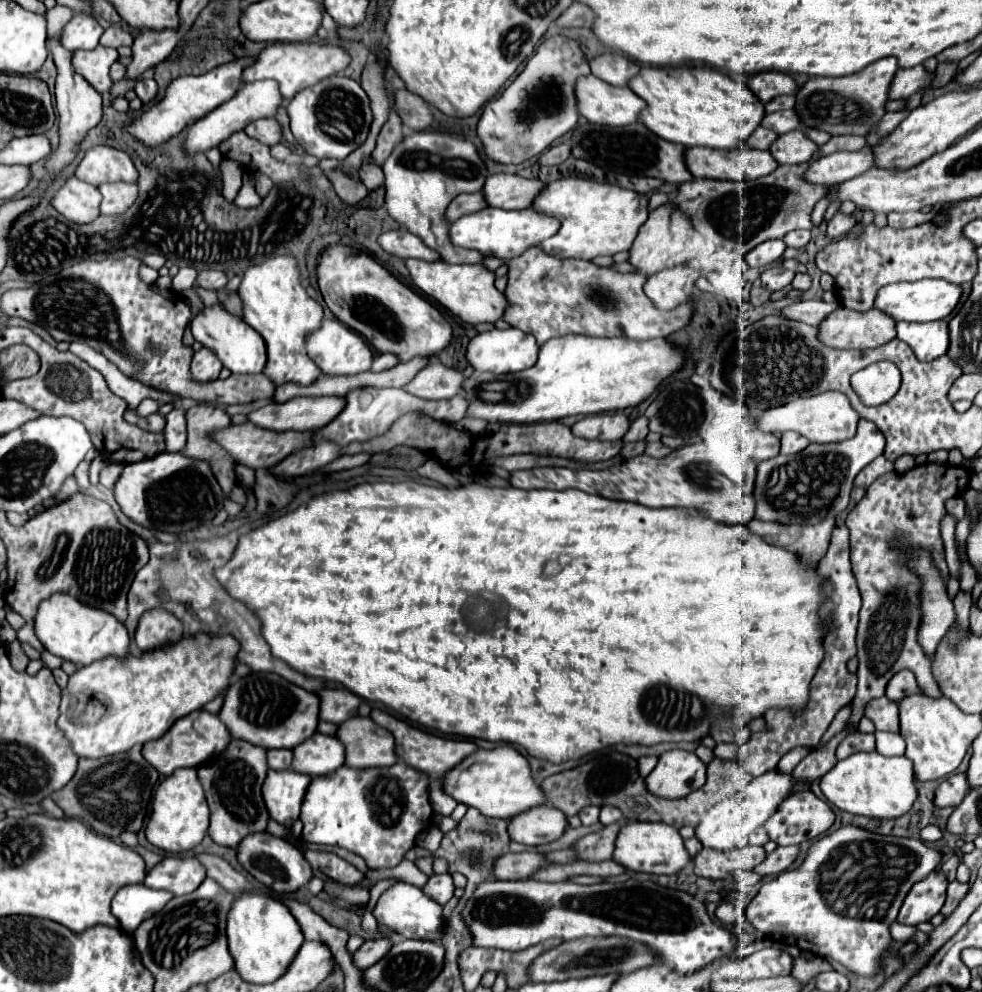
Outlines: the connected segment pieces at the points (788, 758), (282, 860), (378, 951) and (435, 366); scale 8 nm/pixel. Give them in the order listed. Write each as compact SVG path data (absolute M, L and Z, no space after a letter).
M791 749L791 753L785 753L779 761L779 771L781 773L791 773L795 769L795 765L809 753L809 749Z
M255 833L255 835L247 837L237 847L237 857L239 857L239 863L245 867L245 871L249 871L259 883L263 883L265 887L269 887L271 891L275 891L279 895L297 893L299 889L307 887L309 881L315 877L313 867L307 863L307 859L303 857L303 853L297 847L293 847L289 841L273 837L269 833Z
M371 939L371 941L365 941L353 955L353 961L355 965L359 965L359 969L367 969L371 965L375 965L389 949L391 949L393 941L389 939Z
M431 359L427 367L423 367L423 371L419 371L401 389L421 399L449 399L459 393L463 381L463 373L437 363L437 359Z

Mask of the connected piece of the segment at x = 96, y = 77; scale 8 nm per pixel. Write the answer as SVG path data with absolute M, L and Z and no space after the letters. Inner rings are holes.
M95 47L91 51L75 51L73 67L79 75L83 75L99 93L107 93L113 87L109 67L119 59L117 49L113 47Z

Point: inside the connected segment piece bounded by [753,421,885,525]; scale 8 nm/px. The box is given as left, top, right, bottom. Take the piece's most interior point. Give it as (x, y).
(801, 489)

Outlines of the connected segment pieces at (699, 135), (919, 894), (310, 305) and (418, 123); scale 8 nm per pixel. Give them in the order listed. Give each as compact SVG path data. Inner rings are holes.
M641 67L639 77L633 77L631 89L647 101L647 109L641 115L641 123L665 141L685 147L711 147L733 151L743 147L743 141L761 125L765 117L763 103L743 83L735 83L729 75L723 75L709 67Z
M935 869L935 873L927 875L923 881L917 881L915 889L907 893L897 921L903 925L919 925L923 921L931 921L931 917L937 915L945 903L947 885L949 881L941 869Z
M275 255L259 265L251 265L241 279L239 297L243 301L243 321L265 337L267 365L263 373L277 385L287 381L309 385L315 381L321 371L305 353L303 337L307 331L313 331L321 325L323 309L301 285L297 259L293 255Z
M407 89L395 91L395 105L397 105L397 113L403 119L403 125L411 127L413 131L425 131L431 127L433 113L429 105L415 93Z

